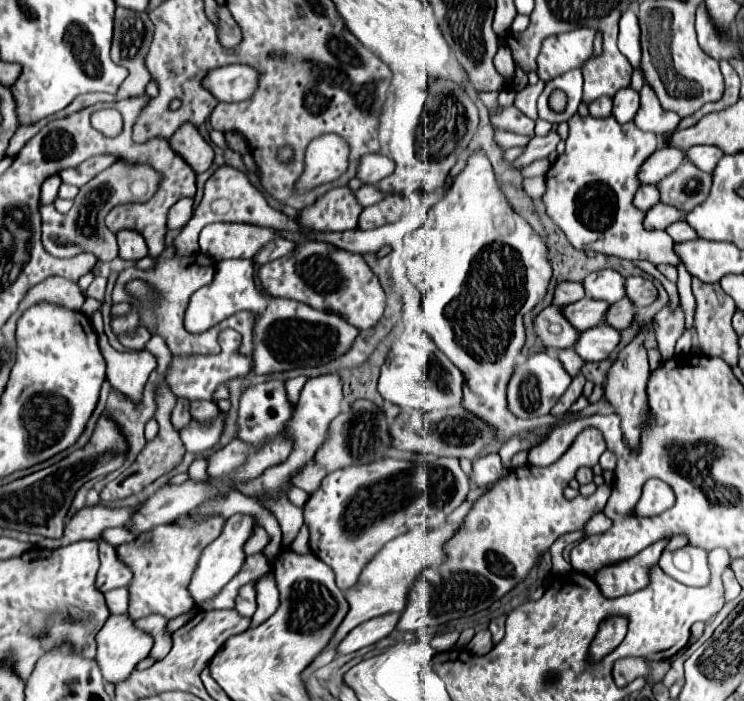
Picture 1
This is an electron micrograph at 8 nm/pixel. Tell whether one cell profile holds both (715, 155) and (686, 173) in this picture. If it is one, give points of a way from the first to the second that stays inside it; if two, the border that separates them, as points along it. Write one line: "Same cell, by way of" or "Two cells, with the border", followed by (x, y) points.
Two cells, with the border (686, 161), (692, 162), (695, 166), (697, 166), (698, 169), (712, 173)

